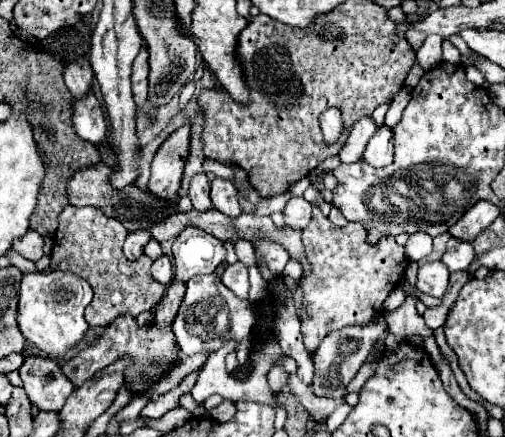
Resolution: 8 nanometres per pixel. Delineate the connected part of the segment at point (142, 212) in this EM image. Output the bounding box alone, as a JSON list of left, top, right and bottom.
[68,163,178,231]

